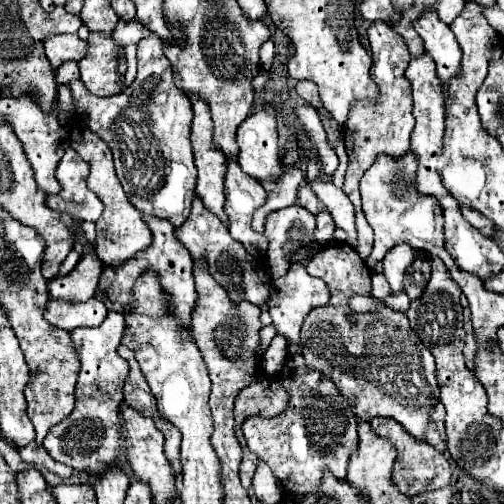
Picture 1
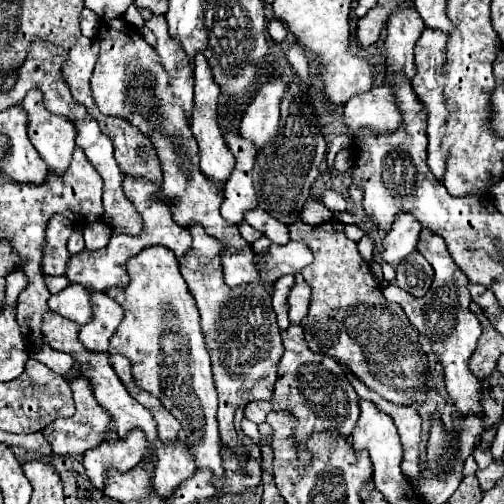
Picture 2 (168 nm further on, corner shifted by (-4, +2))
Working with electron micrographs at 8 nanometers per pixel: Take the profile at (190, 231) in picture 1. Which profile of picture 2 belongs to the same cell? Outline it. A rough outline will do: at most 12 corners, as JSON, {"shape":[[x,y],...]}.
{"shape":[[122,18],[98,30],[92,96],[154,140],[176,224],[224,244],[224,282],[256,284],[256,256],[220,216],[222,188],[168,74]]}

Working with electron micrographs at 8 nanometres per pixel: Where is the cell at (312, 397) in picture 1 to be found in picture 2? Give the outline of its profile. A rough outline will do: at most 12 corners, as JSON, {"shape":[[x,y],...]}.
{"shape":[[302,326],[282,332],[270,400],[244,416],[292,414],[298,464],[316,432],[348,438],[360,398],[342,366],[308,350]]}

